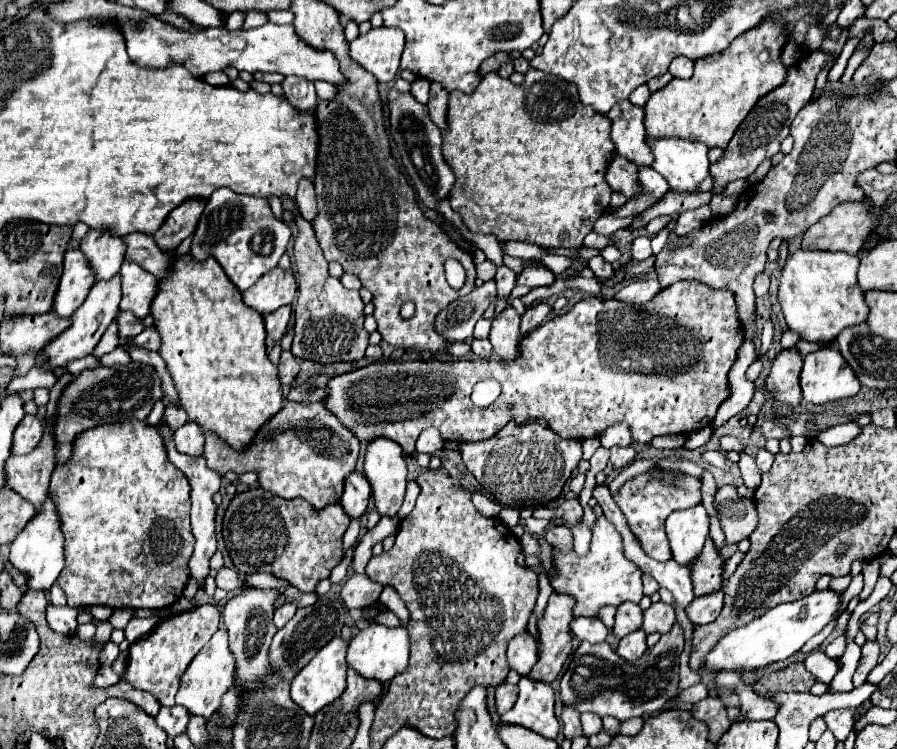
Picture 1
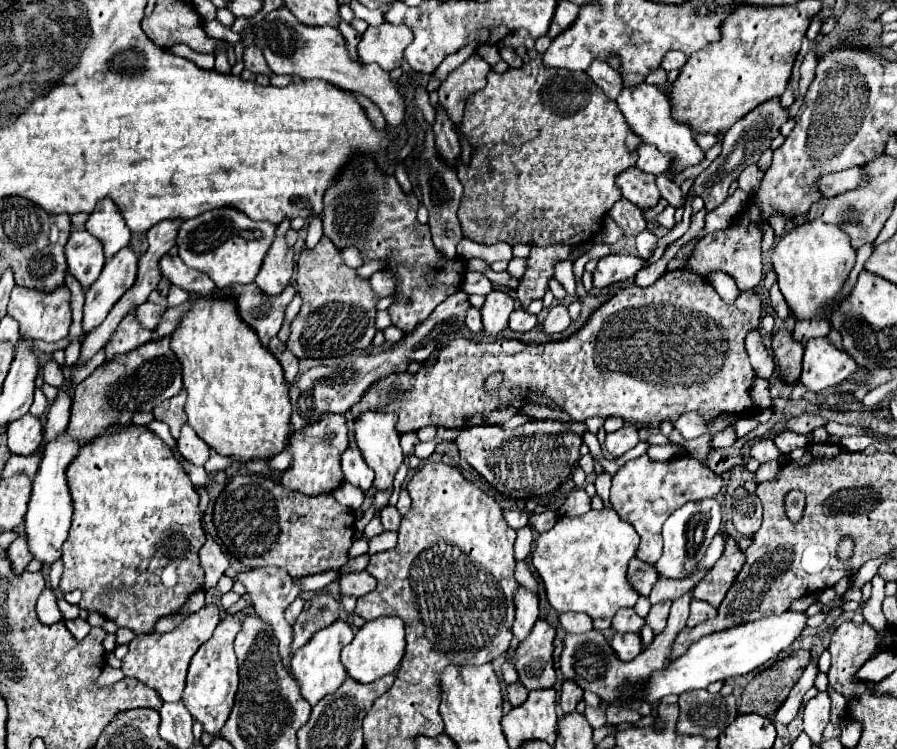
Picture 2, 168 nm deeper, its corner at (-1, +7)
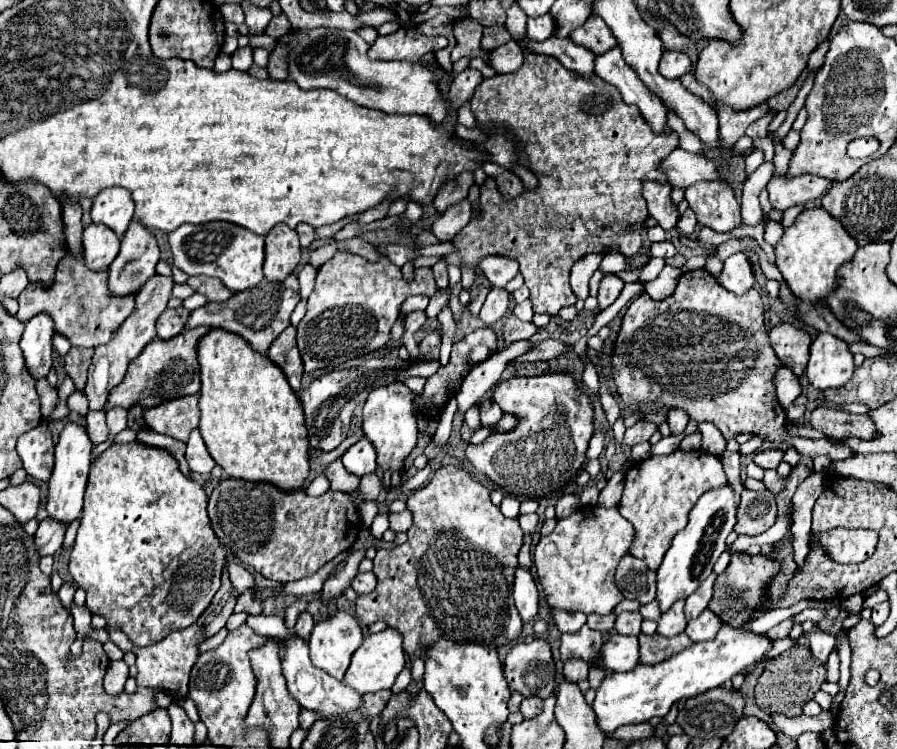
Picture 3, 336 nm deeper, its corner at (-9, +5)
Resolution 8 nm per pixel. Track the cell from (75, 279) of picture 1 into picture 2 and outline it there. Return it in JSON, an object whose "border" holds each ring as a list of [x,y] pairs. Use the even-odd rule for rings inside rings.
{"border":[[[78,229],[70,235],[66,243],[66,259],[70,273],[80,281],[84,289],[88,289],[98,279],[106,261],[102,243],[84,229]]]}

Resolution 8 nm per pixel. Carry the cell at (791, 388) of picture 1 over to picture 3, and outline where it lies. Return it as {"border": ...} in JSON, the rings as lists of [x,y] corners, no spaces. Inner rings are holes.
{"border":[[[780,323],[778,327],[772,327],[770,343],[778,359],[798,377],[806,371],[812,337],[804,329],[798,329],[792,323]]]}

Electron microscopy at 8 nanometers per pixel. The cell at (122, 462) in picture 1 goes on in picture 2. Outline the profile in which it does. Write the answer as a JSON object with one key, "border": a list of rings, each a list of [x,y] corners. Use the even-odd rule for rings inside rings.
{"border":[[[136,425],[124,427],[116,435],[100,435],[94,441],[90,441],[88,445],[84,445],[80,449],[80,455],[70,463],[66,475],[68,475],[70,493],[72,493],[72,499],[74,499],[74,517],[72,517],[70,535],[62,545],[62,561],[64,561],[64,573],[62,573],[62,579],[60,579],[62,593],[68,593],[72,589],[80,589],[82,591],[80,609],[98,611],[104,619],[114,621],[118,627],[126,627],[126,629],[134,631],[136,635],[154,633],[158,619],[180,613],[180,609],[184,607],[188,597],[192,593],[196,593],[198,589],[204,589],[204,585],[202,585],[204,577],[202,577],[202,567],[200,567],[200,559],[198,559],[198,551],[204,545],[204,529],[202,529],[202,513],[198,509],[198,493],[196,493],[192,481],[188,479],[188,475],[184,473],[180,463],[174,459],[170,447],[162,439],[158,439],[152,431],[148,431],[146,427],[136,427]],[[166,567],[170,567],[170,581],[168,583],[162,581]]]}

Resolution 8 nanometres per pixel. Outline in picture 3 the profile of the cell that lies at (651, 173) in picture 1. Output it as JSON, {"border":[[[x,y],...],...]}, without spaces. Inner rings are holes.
{"border":[[[690,207],[680,215],[680,221],[678,221],[676,227],[678,227],[680,235],[688,235],[688,233],[694,231],[694,227],[696,227],[696,215],[694,215],[694,211]]]}

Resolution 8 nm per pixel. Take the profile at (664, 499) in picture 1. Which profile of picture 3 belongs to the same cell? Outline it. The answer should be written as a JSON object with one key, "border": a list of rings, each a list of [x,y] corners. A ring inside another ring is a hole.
{"border":[[[702,449],[690,451],[690,453],[674,451],[670,455],[654,455],[654,457],[648,457],[648,459],[634,463],[626,473],[626,485],[624,485],[620,505],[618,505],[622,517],[628,519],[636,529],[636,539],[634,539],[634,547],[630,549],[630,555],[642,559],[652,571],[656,571],[662,563],[662,555],[670,547],[670,539],[686,525],[688,513],[694,507],[694,503],[698,501],[698,497],[710,489],[724,487],[726,483],[728,483],[728,479],[726,479],[726,473],[722,469],[720,457],[710,455],[708,451],[702,451]]]}

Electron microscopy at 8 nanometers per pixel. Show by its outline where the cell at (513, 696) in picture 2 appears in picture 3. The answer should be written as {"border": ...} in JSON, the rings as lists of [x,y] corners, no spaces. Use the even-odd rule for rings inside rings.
{"border":[[[526,697],[526,699],[522,699],[520,713],[524,715],[524,719],[530,719],[530,717],[538,715],[540,711],[542,711],[542,699],[540,697]]]}

